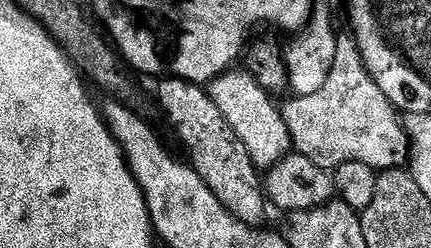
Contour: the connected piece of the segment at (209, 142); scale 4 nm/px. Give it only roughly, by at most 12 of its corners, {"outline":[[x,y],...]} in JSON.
{"outline":[[160,79],[186,159],[233,218],[262,225],[260,169],[206,87]]}

